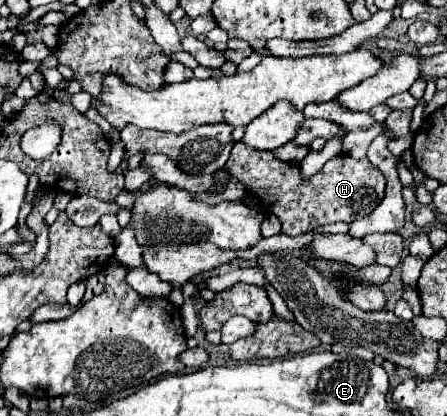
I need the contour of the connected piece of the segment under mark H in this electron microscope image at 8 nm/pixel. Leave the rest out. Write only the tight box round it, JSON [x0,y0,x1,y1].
[227,142,385,236]

